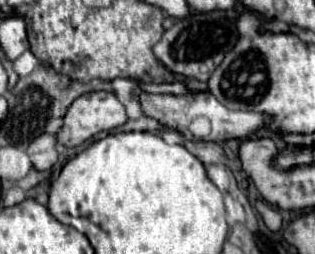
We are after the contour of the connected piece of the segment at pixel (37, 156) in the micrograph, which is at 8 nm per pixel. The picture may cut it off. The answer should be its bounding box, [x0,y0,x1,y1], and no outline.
[26,133,58,171]

